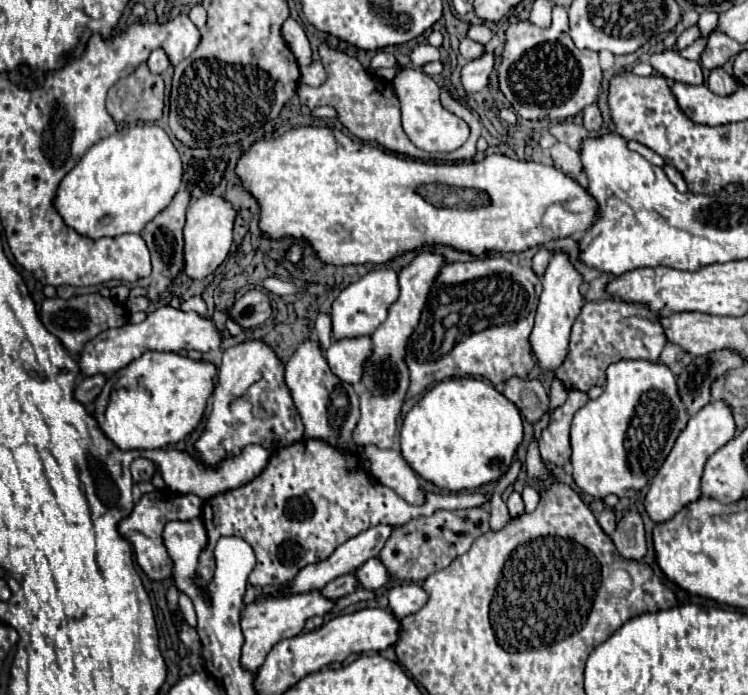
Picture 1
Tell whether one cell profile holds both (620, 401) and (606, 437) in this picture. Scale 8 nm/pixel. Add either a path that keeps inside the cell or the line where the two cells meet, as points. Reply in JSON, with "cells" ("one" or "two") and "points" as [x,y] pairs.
{"cells":"one","points":[[611,419]]}

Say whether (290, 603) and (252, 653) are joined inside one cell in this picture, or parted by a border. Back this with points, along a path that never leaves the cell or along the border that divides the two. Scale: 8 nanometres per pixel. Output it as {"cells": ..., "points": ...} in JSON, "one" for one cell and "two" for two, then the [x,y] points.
{"cells":"one","points":[[275,627]]}

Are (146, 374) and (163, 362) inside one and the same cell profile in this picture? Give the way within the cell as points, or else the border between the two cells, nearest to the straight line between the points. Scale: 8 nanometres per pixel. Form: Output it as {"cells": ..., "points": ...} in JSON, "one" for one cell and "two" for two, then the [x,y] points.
{"cells":"one","points":[[156,373]]}

